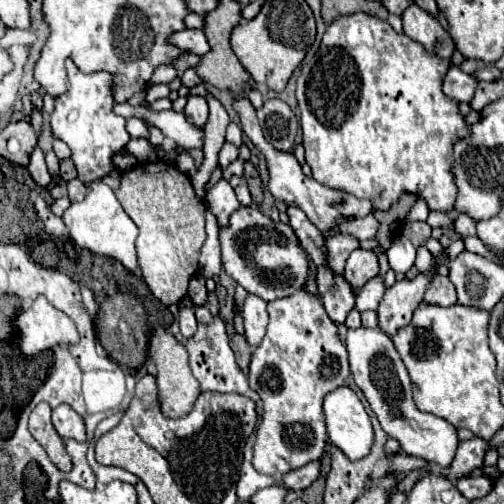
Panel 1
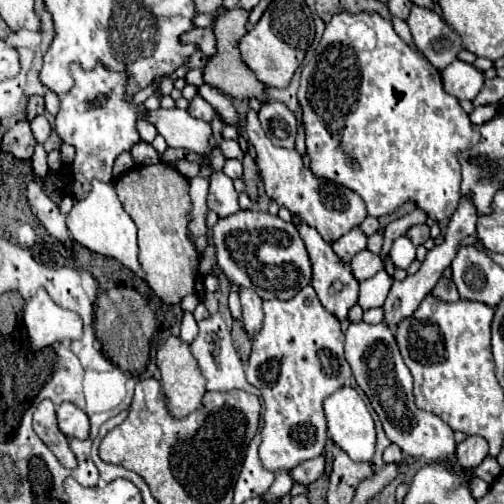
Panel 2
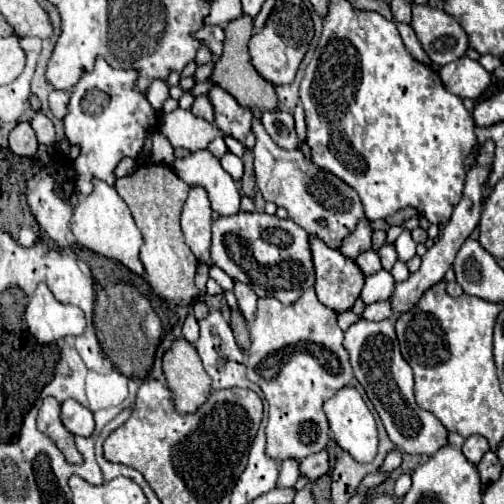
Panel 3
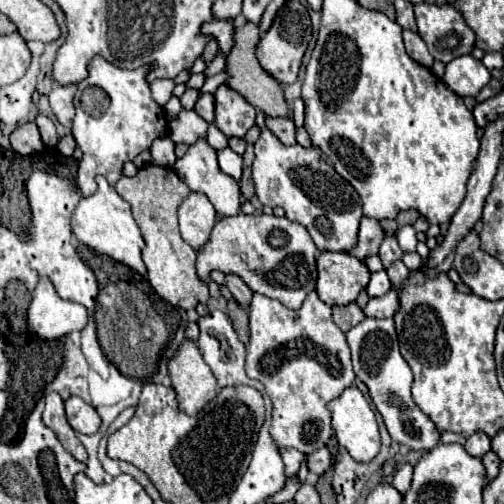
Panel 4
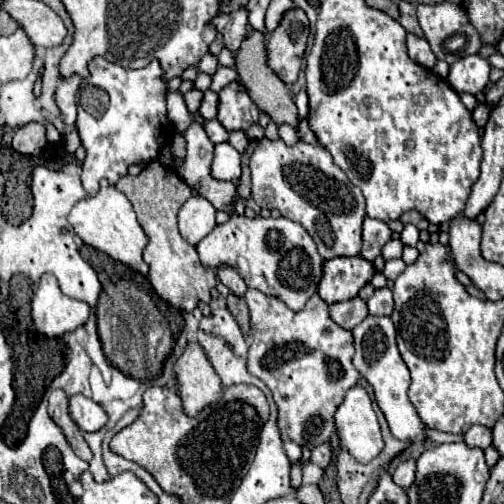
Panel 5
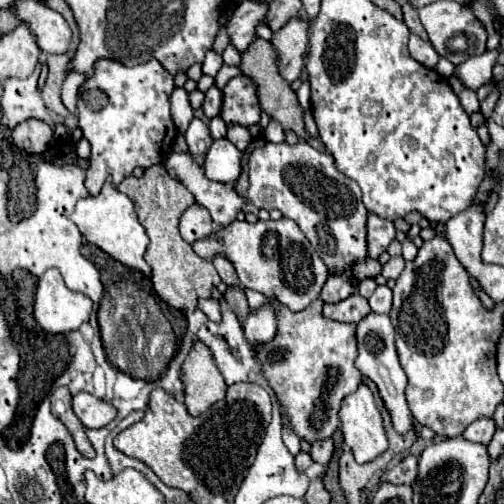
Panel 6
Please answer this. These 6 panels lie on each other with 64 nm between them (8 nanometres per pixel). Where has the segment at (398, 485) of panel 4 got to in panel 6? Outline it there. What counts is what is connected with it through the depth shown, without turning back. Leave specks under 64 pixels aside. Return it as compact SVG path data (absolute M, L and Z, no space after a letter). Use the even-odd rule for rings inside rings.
M406 456L398 466L394 466L392 470L384 472L379 482L373 488L376 492L383 482L392 482L392 484L412 484L414 478L418 474L418 458L416 456Z

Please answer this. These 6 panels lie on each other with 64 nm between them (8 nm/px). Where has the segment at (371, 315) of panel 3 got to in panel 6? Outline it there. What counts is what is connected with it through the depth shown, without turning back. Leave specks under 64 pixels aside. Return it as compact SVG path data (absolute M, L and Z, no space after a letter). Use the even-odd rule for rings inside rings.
M378 286L368 302L370 302L372 312L388 314L392 310L392 290L388 286Z

